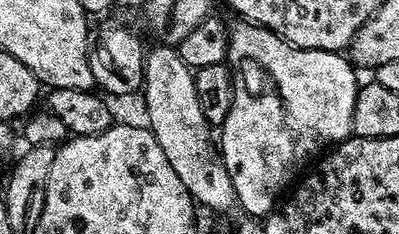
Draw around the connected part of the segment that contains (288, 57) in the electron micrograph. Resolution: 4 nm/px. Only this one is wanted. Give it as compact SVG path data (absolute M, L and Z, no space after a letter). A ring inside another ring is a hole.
M233 23L228 34L226 61L232 70L232 101L230 114L226 114L218 132L218 147L230 174L230 182L234 182L235 203L241 204L248 211L245 213L249 217L264 218L277 207L286 189L301 175L300 167L307 162L308 156L319 157L325 150L353 135L352 115L358 91L357 69L353 61L340 52L295 48L276 32L260 24L236 23L240 24Z

